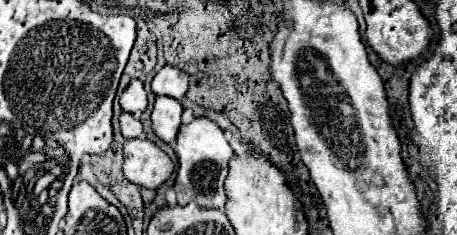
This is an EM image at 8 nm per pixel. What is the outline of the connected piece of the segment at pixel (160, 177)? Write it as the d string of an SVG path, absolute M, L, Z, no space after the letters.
M145 137L125 141L123 151L125 151L123 173L131 183L139 187L159 189L175 169L169 155Z

